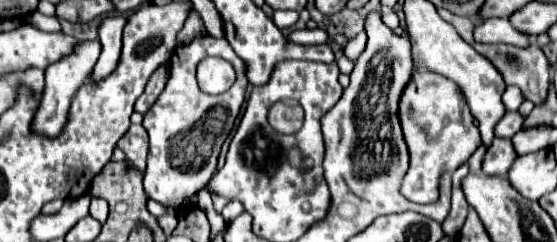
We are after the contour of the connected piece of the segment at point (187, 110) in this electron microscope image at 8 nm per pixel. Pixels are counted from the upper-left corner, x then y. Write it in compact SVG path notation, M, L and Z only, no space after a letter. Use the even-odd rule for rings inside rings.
M208 34L194 38L190 44L174 50L170 58L170 76L158 102L146 112L142 126L150 136L148 166L144 172L144 190L148 198L166 208L178 208L186 198L204 188L216 168L220 148L234 128L234 120L246 98L246 62L234 54L230 44ZM206 56L226 58L236 70L236 82L220 96L204 94L196 84L196 66Z

